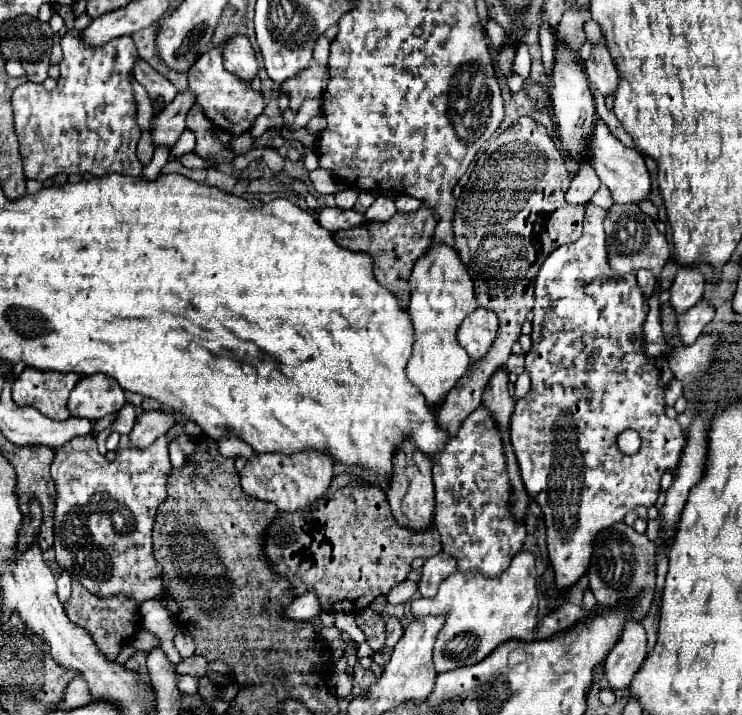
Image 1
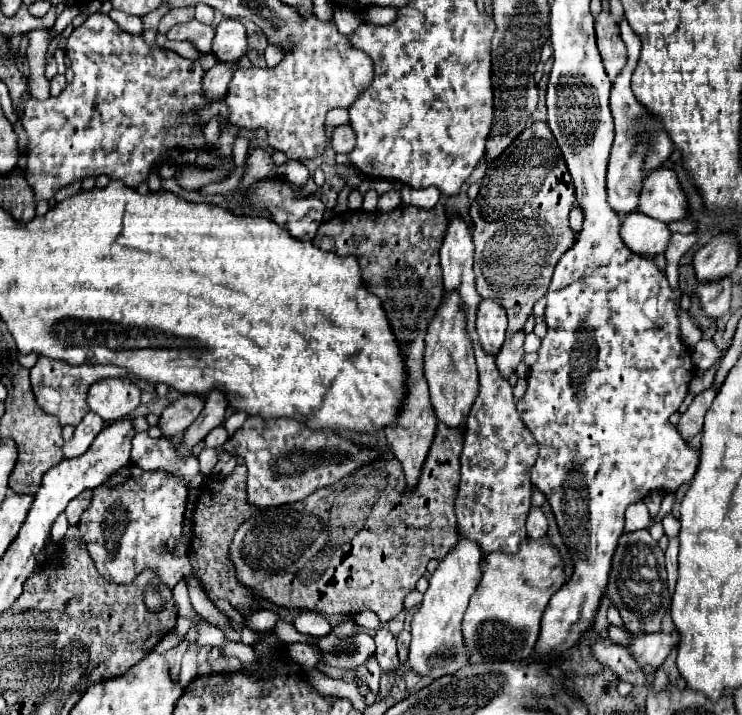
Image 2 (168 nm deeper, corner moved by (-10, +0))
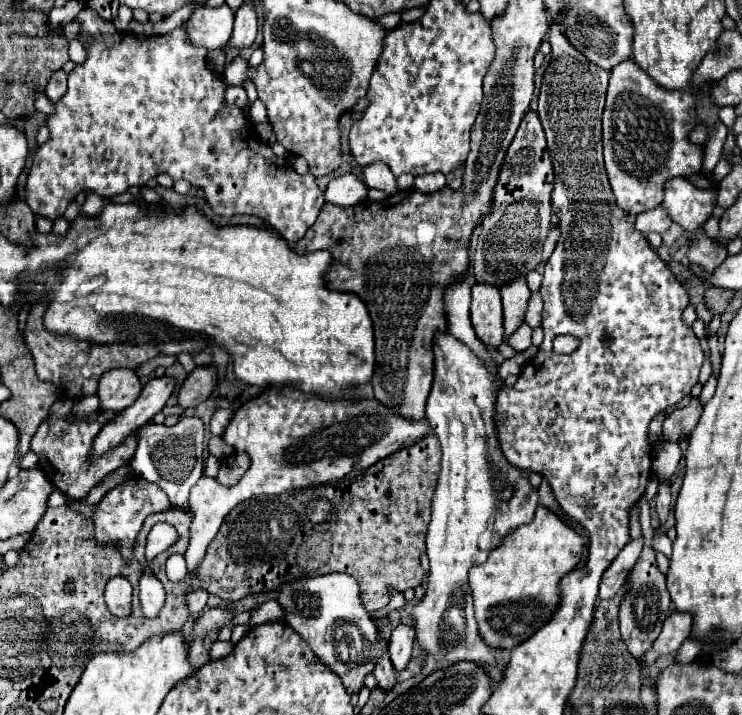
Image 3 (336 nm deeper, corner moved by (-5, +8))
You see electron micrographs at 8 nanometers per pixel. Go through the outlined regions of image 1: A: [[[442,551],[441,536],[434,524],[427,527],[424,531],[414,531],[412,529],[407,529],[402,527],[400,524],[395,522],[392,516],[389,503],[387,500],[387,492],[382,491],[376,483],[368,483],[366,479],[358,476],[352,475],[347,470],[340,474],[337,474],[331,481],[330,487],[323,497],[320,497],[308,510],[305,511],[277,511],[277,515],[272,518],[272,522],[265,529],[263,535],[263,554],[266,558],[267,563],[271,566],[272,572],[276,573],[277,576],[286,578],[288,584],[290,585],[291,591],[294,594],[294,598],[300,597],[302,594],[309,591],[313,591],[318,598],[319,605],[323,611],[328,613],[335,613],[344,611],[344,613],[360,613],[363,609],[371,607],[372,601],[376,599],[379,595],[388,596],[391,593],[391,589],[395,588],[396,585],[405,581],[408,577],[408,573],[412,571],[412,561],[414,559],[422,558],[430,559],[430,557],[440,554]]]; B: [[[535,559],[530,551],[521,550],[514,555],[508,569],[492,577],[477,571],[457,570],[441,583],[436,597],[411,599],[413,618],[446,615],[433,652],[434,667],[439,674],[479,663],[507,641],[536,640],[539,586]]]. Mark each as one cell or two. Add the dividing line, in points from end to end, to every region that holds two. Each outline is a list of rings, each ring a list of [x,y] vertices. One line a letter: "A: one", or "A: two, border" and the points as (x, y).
A: one
B: one

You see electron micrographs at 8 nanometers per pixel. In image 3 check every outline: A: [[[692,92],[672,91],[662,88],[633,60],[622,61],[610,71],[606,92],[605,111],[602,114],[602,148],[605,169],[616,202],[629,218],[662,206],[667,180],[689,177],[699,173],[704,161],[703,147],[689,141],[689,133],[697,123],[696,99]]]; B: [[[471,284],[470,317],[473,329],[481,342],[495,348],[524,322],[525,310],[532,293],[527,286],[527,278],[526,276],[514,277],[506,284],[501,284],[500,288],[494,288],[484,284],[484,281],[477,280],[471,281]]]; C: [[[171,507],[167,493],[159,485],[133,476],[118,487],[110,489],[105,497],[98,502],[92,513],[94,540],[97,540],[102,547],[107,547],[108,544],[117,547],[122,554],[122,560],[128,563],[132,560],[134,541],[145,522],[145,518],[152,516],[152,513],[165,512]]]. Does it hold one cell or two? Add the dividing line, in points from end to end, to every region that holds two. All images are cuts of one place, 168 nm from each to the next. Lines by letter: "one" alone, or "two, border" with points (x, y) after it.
A: one
B: two, border (499, 288), (502, 312), (505, 336)
C: one

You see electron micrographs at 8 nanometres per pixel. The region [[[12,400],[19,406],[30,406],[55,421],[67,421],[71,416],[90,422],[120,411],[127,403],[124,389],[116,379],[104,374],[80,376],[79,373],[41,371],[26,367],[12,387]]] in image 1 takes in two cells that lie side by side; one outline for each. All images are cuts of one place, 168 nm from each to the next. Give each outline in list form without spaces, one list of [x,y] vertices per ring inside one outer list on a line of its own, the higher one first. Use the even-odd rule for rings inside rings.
[[[26,367],[12,387],[12,400],[19,406],[30,406],[55,421],[67,421],[70,392],[81,378],[79,373],[41,371]]]
[[[104,374],[81,376],[70,392],[68,409],[71,416],[90,422],[120,411],[127,403],[126,392],[116,379]]]

